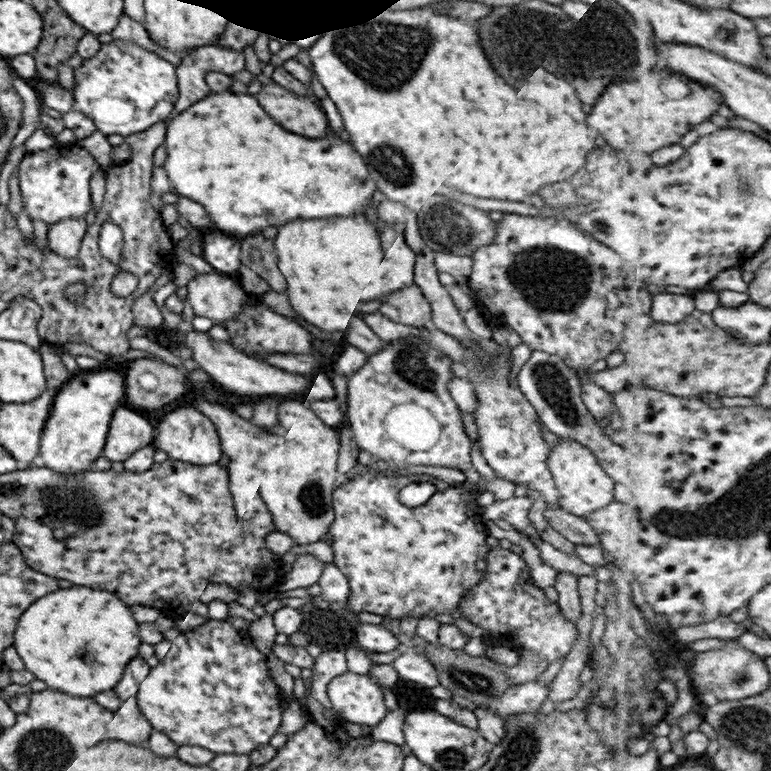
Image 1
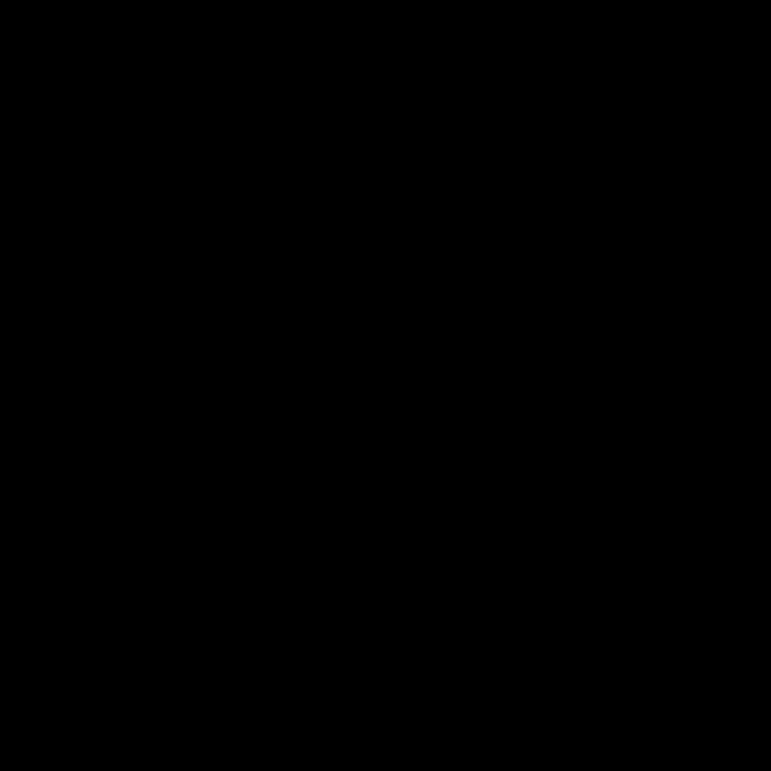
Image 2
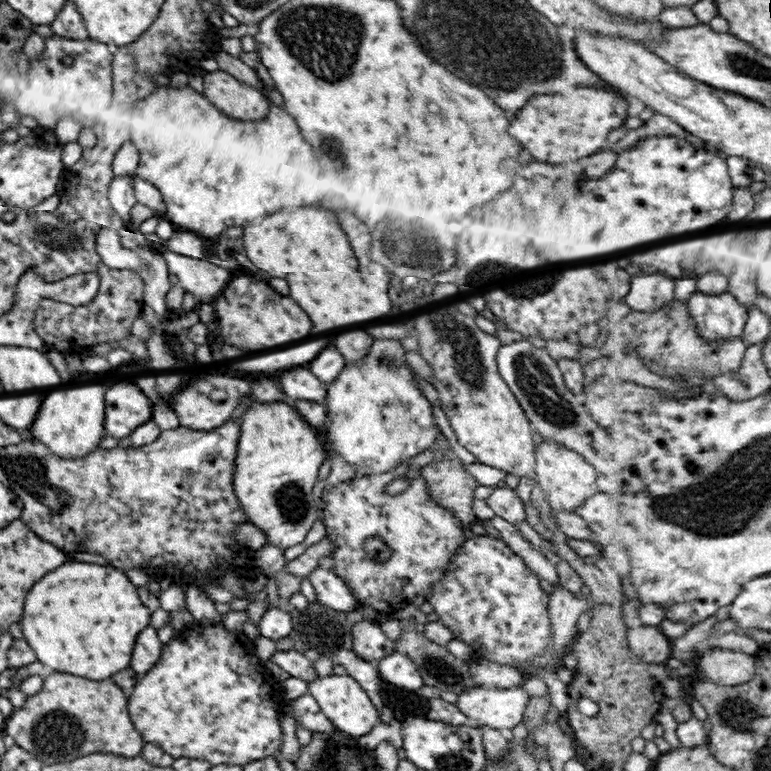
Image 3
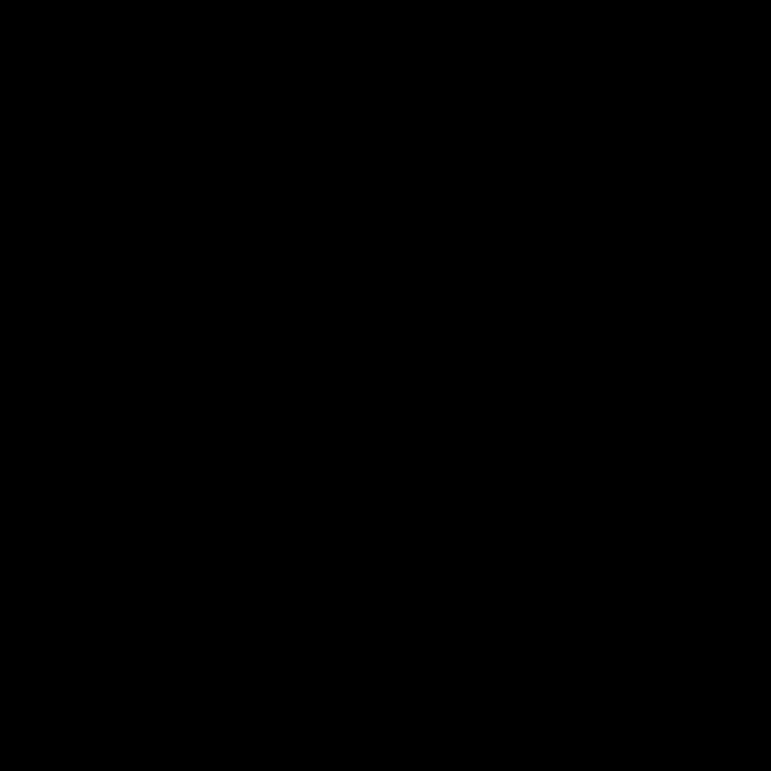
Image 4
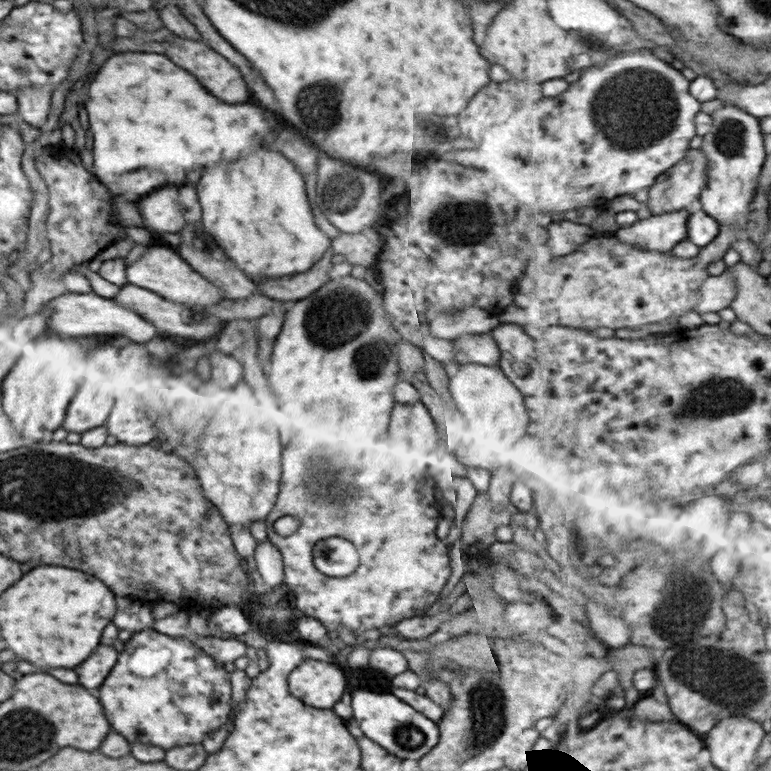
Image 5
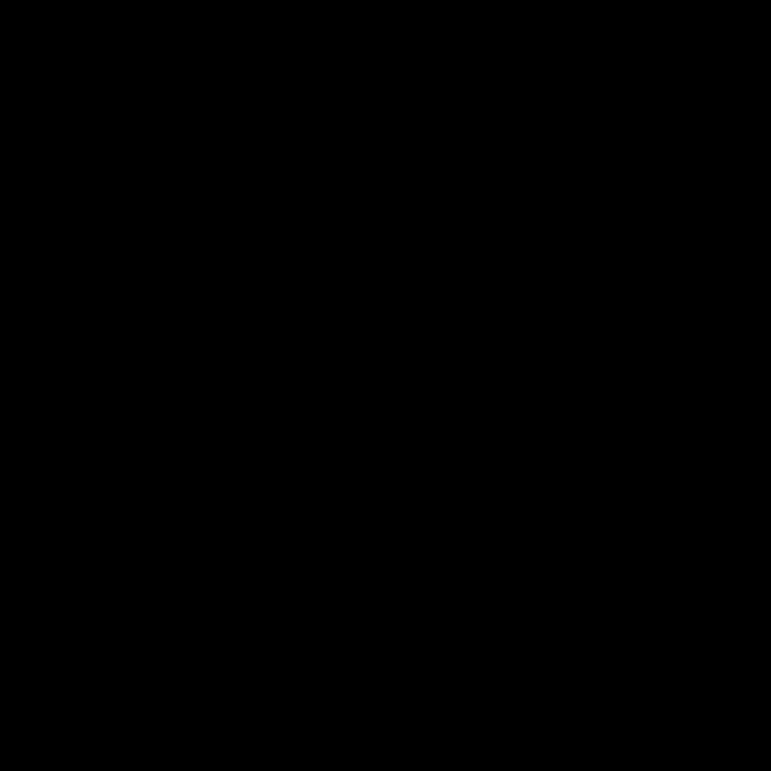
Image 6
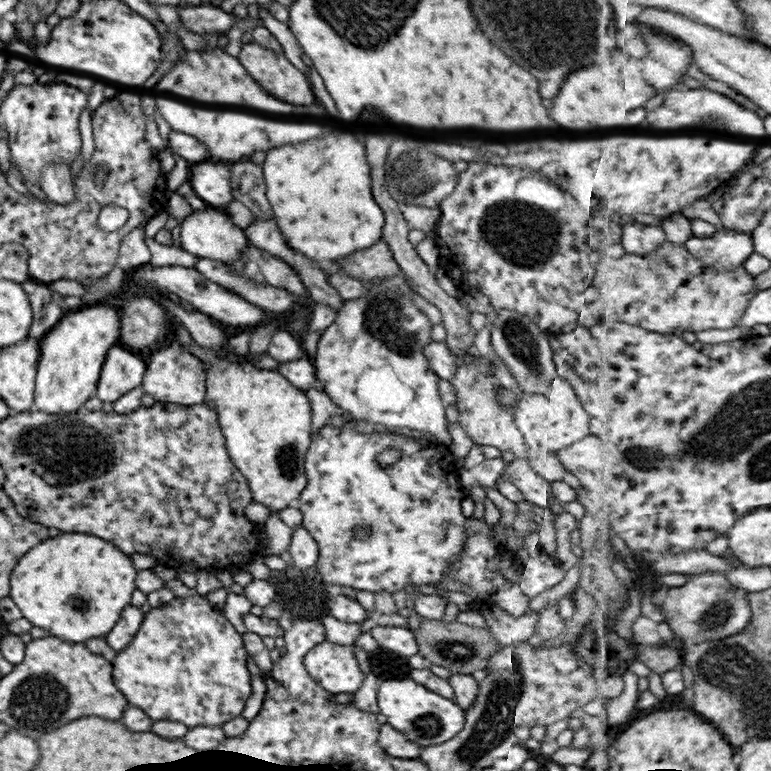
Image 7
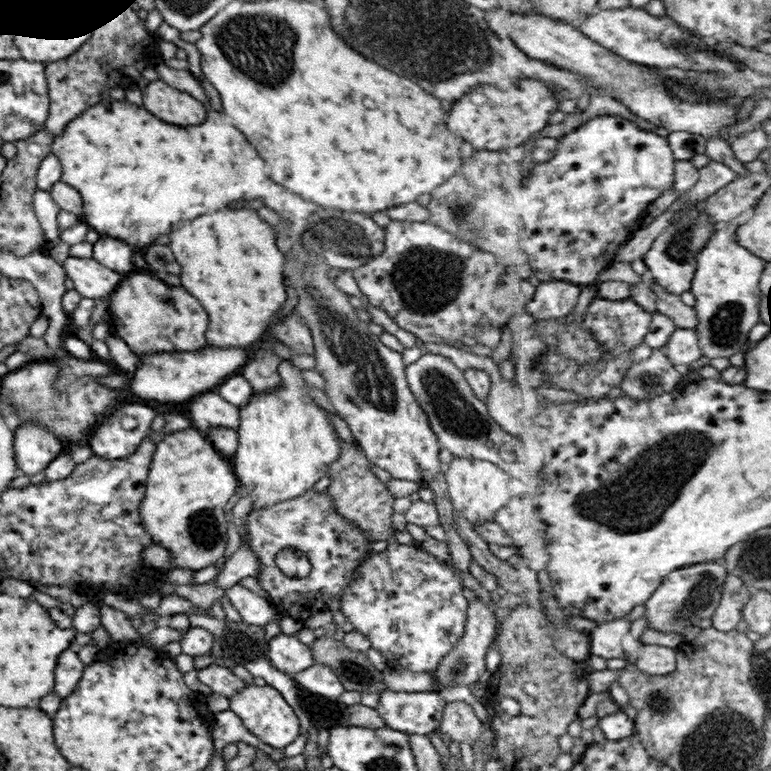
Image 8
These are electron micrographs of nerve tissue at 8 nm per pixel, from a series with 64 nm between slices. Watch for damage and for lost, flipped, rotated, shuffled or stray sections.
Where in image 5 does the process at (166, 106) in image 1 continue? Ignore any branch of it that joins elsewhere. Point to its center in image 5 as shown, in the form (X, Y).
(36, 46)

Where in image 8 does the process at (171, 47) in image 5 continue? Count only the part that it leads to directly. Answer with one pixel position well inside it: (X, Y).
(180, 109)

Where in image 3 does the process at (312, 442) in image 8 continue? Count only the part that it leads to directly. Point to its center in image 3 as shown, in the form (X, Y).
(380, 419)

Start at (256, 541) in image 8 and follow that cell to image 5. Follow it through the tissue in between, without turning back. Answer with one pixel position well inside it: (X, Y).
(402, 567)

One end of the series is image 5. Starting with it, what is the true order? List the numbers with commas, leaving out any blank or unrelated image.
5, 7, 1, 3, 8

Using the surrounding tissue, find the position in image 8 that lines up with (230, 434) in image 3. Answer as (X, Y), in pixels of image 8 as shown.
(142, 461)

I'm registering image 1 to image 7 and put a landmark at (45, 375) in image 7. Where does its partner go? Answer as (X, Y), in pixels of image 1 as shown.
(55, 431)

